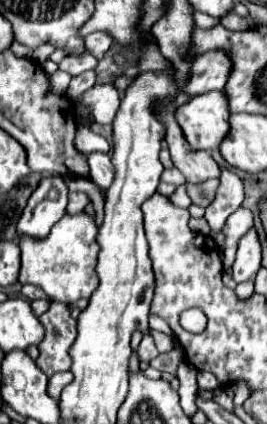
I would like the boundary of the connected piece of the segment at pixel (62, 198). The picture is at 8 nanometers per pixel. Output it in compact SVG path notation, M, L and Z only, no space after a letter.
M56 176L42 178L18 220L18 234L44 240L50 234L52 226L66 214L66 204L68 190L64 180Z

